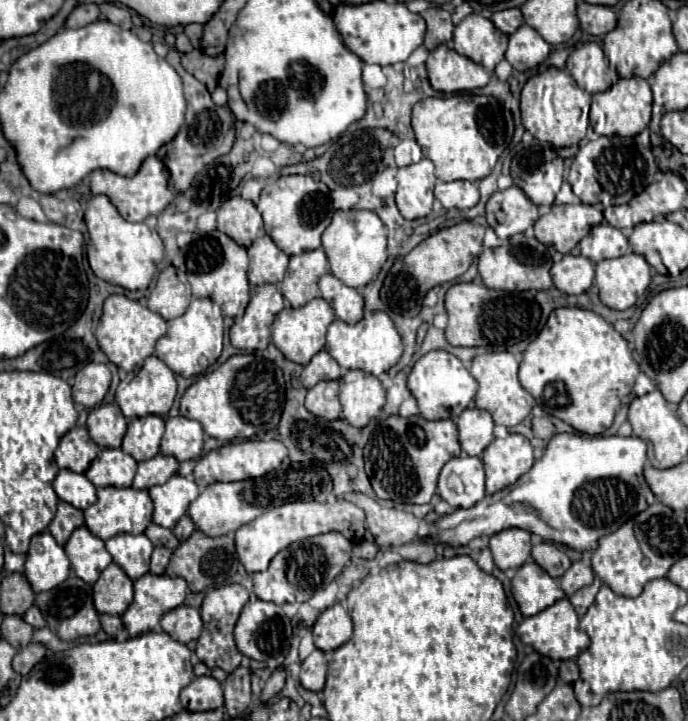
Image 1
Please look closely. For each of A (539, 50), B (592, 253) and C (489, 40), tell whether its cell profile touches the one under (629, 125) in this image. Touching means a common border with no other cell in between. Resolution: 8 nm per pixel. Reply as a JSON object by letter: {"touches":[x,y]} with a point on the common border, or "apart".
{"A":"apart","B":"apart","C":"apart"}

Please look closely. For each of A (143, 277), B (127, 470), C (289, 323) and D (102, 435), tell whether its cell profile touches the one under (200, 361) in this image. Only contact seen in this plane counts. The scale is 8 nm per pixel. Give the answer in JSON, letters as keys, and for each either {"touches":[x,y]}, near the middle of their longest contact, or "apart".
{"A":"apart","B":"apart","C":"apart","D":"apart"}

